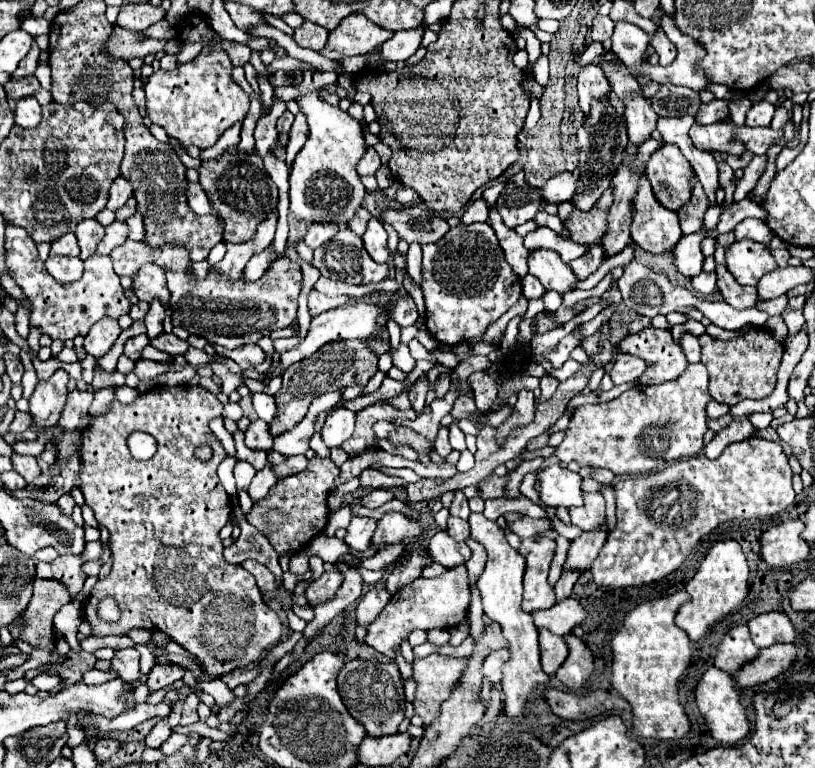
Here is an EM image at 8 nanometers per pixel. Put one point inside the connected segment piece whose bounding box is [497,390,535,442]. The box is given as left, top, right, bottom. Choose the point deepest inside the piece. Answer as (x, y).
(524, 409)

